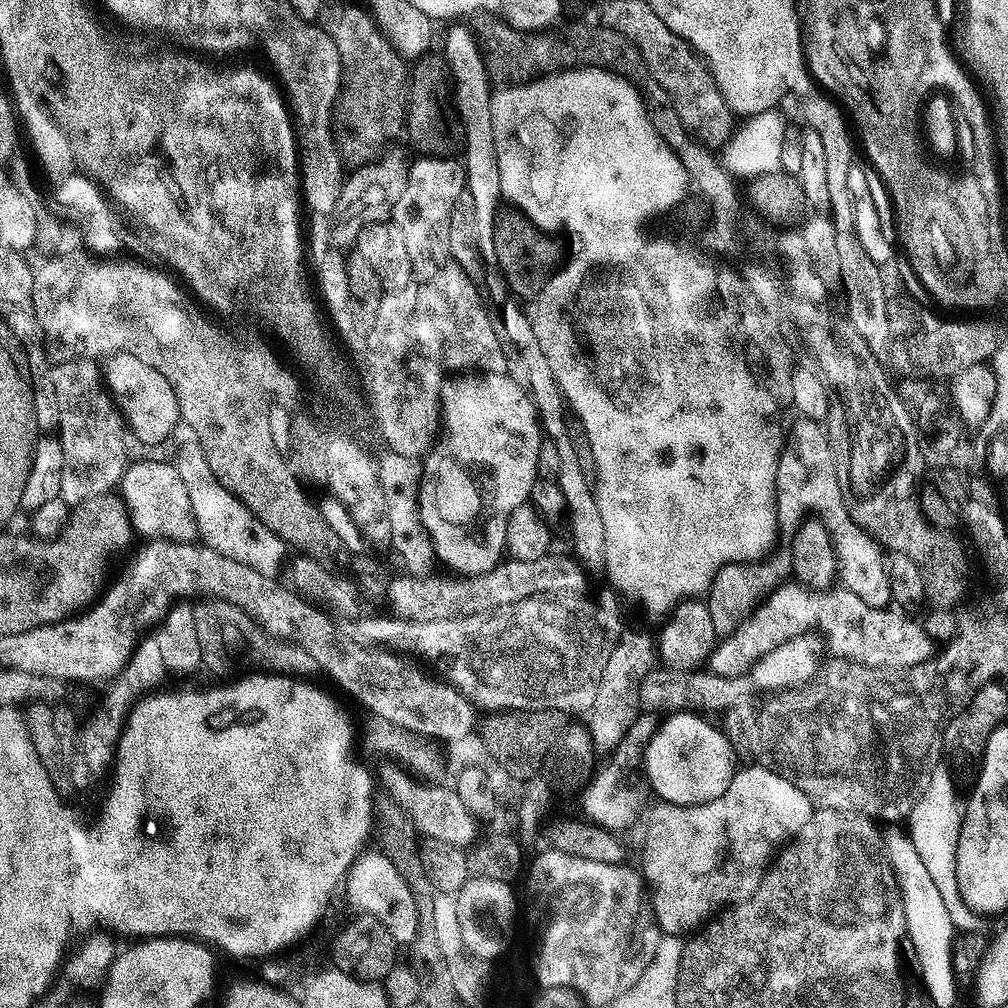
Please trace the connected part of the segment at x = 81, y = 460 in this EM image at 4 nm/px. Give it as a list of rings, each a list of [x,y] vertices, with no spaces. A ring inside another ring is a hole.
[[[64,358],[61,364],[49,367],[47,387],[50,389],[52,404],[56,407],[56,428],[58,439],[62,446],[64,465],[60,468],[59,499],[64,499],[68,506],[75,506],[86,502],[86,498],[103,496],[111,493],[124,477],[124,470],[130,463],[124,446],[126,425],[120,414],[120,409],[112,403],[108,389],[104,387],[101,369],[97,361],[92,358]]]

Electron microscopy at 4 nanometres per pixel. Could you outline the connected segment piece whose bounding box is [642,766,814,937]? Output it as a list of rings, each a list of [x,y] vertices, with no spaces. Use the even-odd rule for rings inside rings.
[[[755,766],[741,767],[733,774],[730,786],[726,786],[726,794],[721,794],[718,798],[714,798],[705,804],[669,804],[660,802],[657,805],[657,808],[653,812],[651,809],[646,816],[648,825],[644,828],[644,868],[642,867],[642,875],[646,881],[647,891],[650,893],[652,913],[656,916],[656,924],[661,933],[666,936],[679,937],[695,933],[705,921],[717,915],[721,910],[743,900],[748,900],[750,894],[754,894],[754,890],[758,890],[765,872],[768,871],[781,847],[787,844],[793,836],[799,834],[802,826],[806,826],[806,822],[812,817],[814,811],[812,800],[806,794],[802,794],[802,790],[798,790],[798,786],[794,786],[789,780],[782,778],[776,772],[770,771],[769,768],[757,768]]]

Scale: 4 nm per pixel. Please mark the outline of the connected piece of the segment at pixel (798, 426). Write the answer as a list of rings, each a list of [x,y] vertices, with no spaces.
[[[796,418],[792,429],[789,432],[787,429],[776,471],[775,514],[777,525],[789,530],[803,524],[809,514],[814,514],[832,539],[839,583],[858,594],[858,598],[862,598],[862,602],[871,608],[888,608],[893,603],[885,553],[872,535],[862,530],[862,526],[858,526],[846,510],[828,445],[828,433],[819,420]]]

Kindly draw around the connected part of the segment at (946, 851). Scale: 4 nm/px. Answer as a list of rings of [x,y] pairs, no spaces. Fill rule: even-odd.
[[[941,766],[932,771],[932,777],[926,790],[906,817],[906,831],[913,840],[923,865],[930,873],[935,888],[938,889],[939,896],[943,899],[943,904],[947,907],[955,931],[981,930],[986,924],[985,917],[970,910],[970,906],[966,906],[966,902],[962,902],[962,890],[958,890],[956,851],[962,819],[962,804],[961,801],[956,801],[956,784],[952,781],[952,776],[946,768]]]

